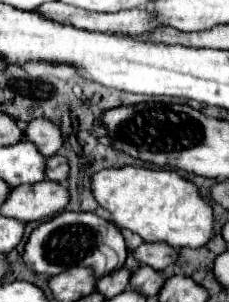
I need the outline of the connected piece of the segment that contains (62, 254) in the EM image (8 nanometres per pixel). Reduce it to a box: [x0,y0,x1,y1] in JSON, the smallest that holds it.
[22,211,126,279]

